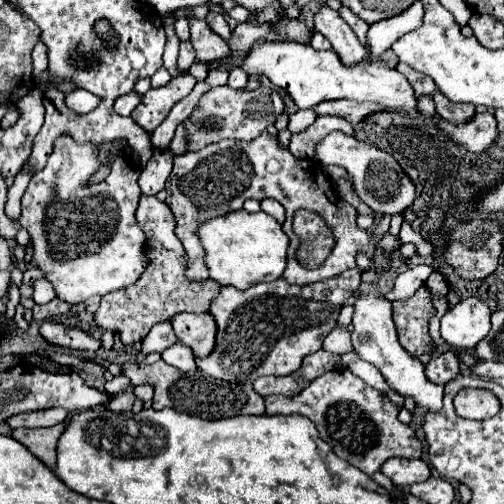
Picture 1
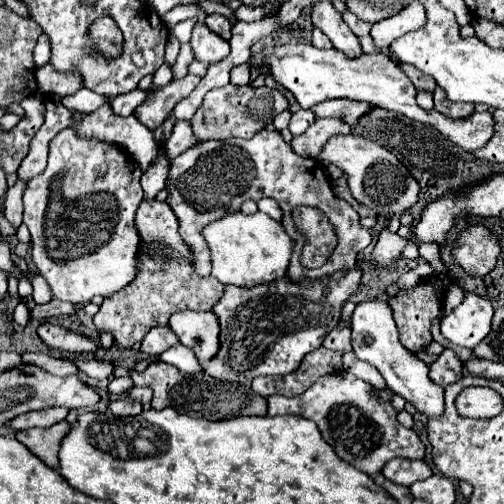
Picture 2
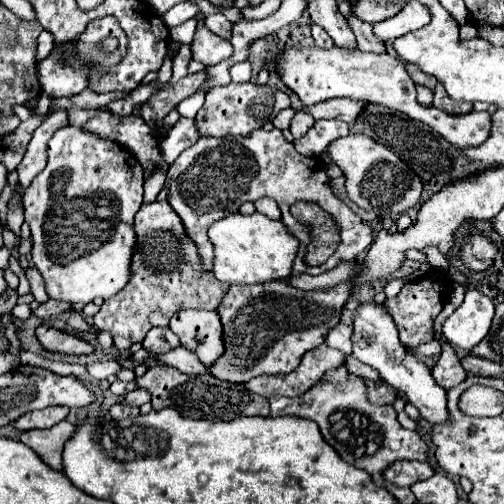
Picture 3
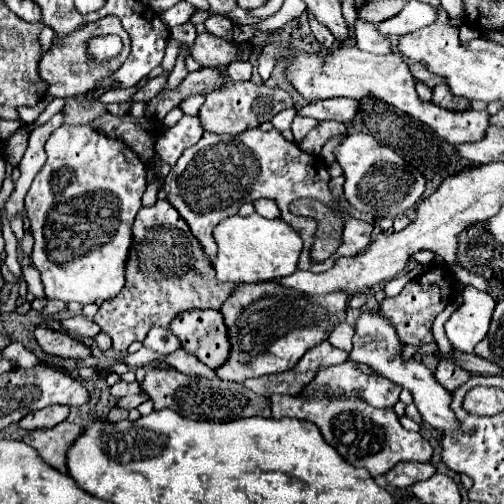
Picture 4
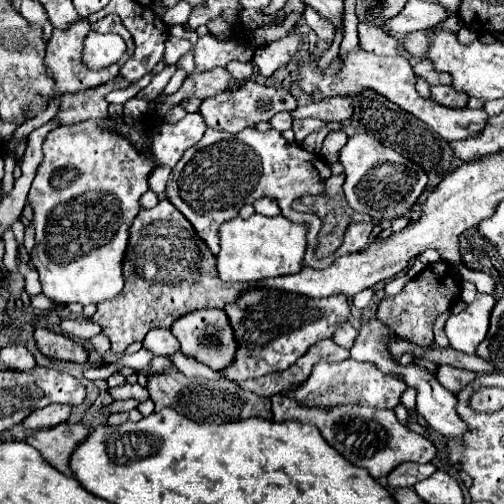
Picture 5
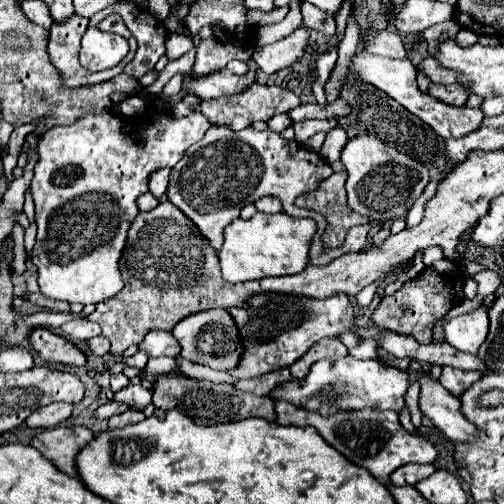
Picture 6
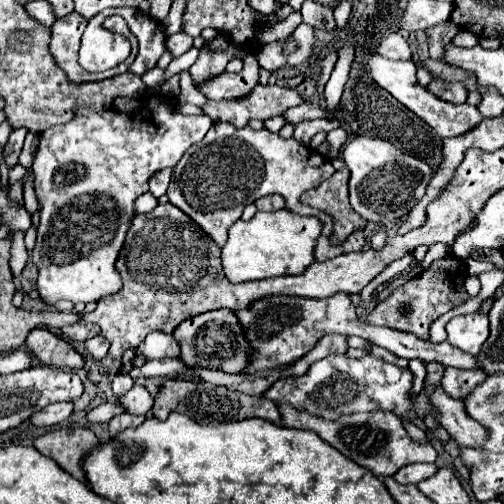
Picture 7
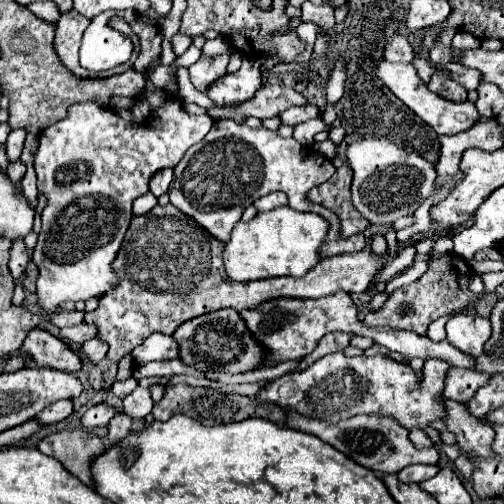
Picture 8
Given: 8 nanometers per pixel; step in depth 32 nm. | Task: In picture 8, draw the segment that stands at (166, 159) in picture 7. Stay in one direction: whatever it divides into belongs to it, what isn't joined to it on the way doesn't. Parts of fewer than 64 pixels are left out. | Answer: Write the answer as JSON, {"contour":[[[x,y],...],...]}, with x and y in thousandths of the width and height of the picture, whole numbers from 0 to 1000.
{"contour":[[[290,163],[286,183],[258,218],[222,218],[198,206],[143,206],[127,238],[115,238],[79,266],[67,333],[75,377],[95,393],[95,409],[83,417],[83,460],[67,492],[67,524],[79,536],[71,591],[83,619],[107,623],[119,615],[123,599],[202,587],[230,563],[218,524],[230,512],[246,460],[262,437],[262,397],[294,381],[294,361],[313,337],[345,333],[369,298],[409,270],[421,246],[425,238],[413,226],[373,226],[357,194]]]}

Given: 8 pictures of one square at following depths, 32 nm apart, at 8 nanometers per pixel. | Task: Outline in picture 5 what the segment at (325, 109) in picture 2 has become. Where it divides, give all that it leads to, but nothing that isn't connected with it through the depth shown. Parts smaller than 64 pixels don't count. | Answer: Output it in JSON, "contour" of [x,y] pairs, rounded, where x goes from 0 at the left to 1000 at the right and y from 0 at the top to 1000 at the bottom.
{"contour":[[[679,190],[647,194],[643,202],[619,202],[619,206],[591,210],[587,218],[579,218],[583,238],[635,234],[643,242],[675,242],[675,238],[694,234],[694,230],[698,230],[698,202],[690,194],[679,194]]]}

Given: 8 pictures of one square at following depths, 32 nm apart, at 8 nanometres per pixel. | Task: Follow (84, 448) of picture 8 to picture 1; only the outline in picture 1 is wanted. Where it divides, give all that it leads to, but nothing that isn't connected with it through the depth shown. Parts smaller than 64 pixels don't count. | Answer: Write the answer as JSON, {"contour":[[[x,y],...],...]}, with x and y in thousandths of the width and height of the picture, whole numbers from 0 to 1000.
{"contour":[[[111,841],[99,849],[36,849],[24,857],[24,869],[36,873],[40,881],[48,881],[83,921],[91,921],[95,929],[107,929],[111,921],[111,881],[119,873],[119,865],[127,861],[131,841]]]}

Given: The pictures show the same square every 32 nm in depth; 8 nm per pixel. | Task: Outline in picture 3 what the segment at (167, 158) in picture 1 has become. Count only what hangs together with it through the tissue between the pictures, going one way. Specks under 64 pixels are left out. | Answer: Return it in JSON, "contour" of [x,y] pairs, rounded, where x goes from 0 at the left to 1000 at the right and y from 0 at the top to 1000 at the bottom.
{"contour":[[[310,337],[298,353],[290,353],[290,365],[286,365],[286,405],[310,397],[313,381],[317,381],[321,369],[325,369],[325,353],[329,353],[325,337]]]}

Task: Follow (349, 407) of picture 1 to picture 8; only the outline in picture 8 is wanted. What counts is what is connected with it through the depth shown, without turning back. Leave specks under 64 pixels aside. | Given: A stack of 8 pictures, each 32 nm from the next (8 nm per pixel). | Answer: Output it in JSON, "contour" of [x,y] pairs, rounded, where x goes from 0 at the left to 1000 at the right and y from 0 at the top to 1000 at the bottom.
{"contour":[[[571,813],[571,845],[631,865],[635,873],[651,877],[655,885],[671,889],[690,909],[710,917],[714,925],[722,925],[738,937],[750,937],[750,940],[794,937],[798,929],[806,929],[813,921],[869,921],[869,909],[873,909],[861,885],[825,889],[813,877],[810,857],[778,829],[770,833],[770,829],[754,829],[754,825],[702,825],[694,833],[675,833],[671,841],[651,841],[651,837],[635,837],[635,833],[599,825],[583,813]]]}

